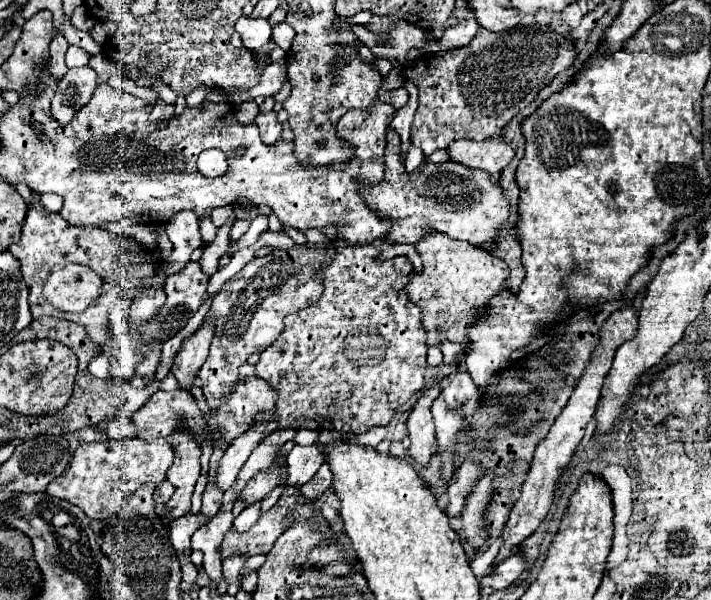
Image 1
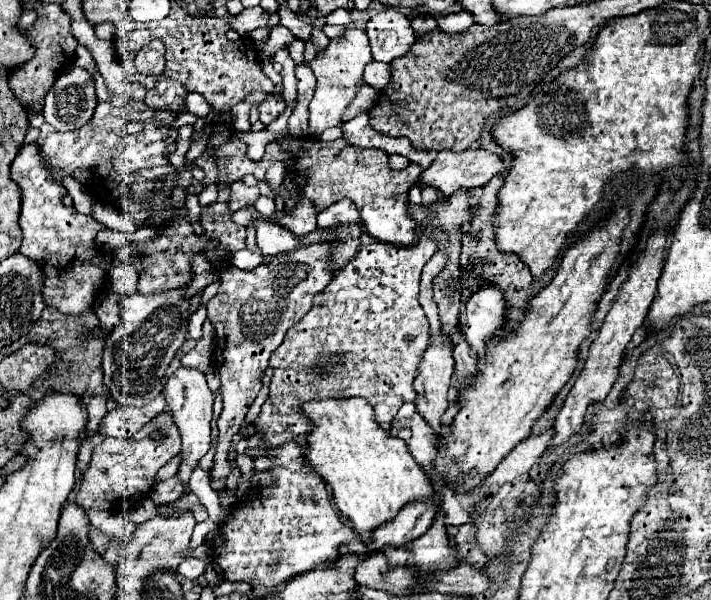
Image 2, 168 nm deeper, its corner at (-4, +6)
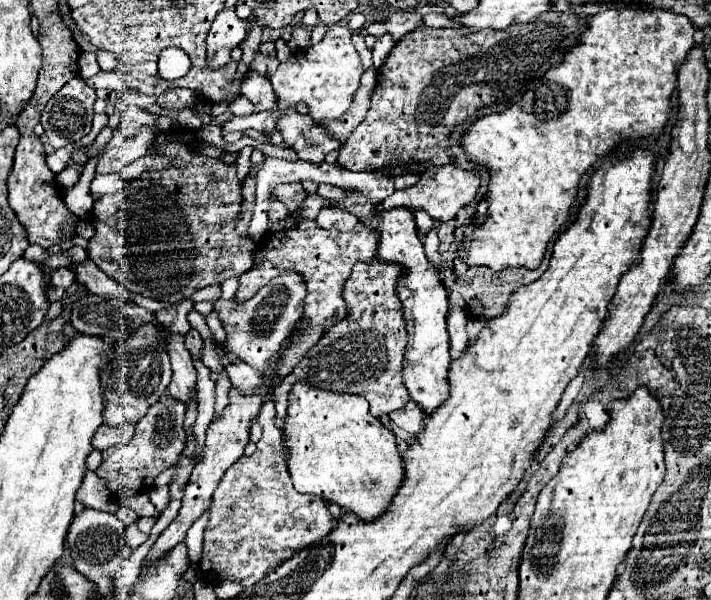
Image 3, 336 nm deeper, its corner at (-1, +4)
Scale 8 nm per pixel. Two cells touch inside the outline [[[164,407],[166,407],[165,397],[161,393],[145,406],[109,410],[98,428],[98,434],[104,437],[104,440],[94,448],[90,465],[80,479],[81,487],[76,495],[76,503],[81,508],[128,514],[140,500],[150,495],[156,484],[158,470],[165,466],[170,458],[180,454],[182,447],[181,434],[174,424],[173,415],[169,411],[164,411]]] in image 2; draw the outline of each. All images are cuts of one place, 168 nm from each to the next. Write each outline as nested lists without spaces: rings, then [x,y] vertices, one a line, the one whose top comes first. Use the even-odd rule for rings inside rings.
[[[161,393],[145,406],[109,410],[98,428],[98,434],[104,438],[128,440],[136,435],[144,424],[148,424],[155,416],[162,414],[164,407],[166,407],[165,397]]]
[[[169,411],[155,416],[128,440],[104,438],[103,442],[94,448],[90,465],[86,472],[82,473],[76,503],[84,509],[130,513],[140,500],[150,495],[156,484],[158,470],[165,466],[170,458],[180,454],[181,447],[181,434]]]

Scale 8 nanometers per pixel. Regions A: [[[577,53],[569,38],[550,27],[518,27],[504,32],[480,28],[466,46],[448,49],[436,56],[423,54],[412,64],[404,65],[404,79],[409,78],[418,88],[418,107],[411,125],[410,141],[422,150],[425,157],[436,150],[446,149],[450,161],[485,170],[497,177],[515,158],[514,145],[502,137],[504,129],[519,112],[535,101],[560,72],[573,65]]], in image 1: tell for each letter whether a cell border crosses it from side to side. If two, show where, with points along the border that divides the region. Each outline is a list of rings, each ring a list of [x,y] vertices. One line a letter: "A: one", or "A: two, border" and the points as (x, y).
A: two, border (501, 135), (480, 139), (460, 137), (452, 141), (446, 148)

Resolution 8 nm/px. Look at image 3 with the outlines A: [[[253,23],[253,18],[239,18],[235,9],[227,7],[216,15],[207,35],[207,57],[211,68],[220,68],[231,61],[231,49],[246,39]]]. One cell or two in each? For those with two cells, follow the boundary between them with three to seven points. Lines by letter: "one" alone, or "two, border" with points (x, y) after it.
A: one

